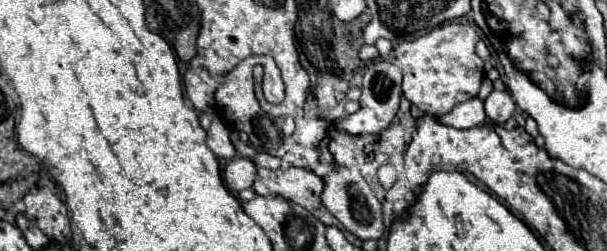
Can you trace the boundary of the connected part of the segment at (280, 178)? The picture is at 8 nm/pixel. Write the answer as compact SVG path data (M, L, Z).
M285 165L275 171L269 171L259 167L253 191L257 195L283 195L285 199L291 199L293 203L299 203L303 209L311 211L323 225L339 225L339 221L321 205L319 197L323 191L323 181L307 169Z

